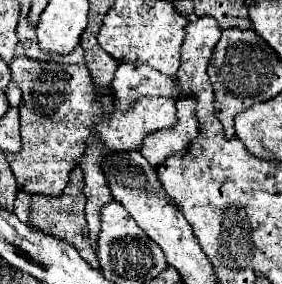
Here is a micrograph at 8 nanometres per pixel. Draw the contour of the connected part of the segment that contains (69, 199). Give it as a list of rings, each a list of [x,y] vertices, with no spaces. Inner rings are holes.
[[[74,167],[70,173],[70,181],[60,197],[46,197],[46,195],[32,195],[32,207],[30,207],[30,221],[32,225],[38,225],[42,233],[50,233],[54,237],[62,237],[62,241],[70,241],[78,253],[88,261],[88,265],[98,267],[98,259],[94,249],[90,247],[88,241],[88,225],[84,219],[84,205],[86,205],[86,195],[84,195],[84,173],[80,167]]]

